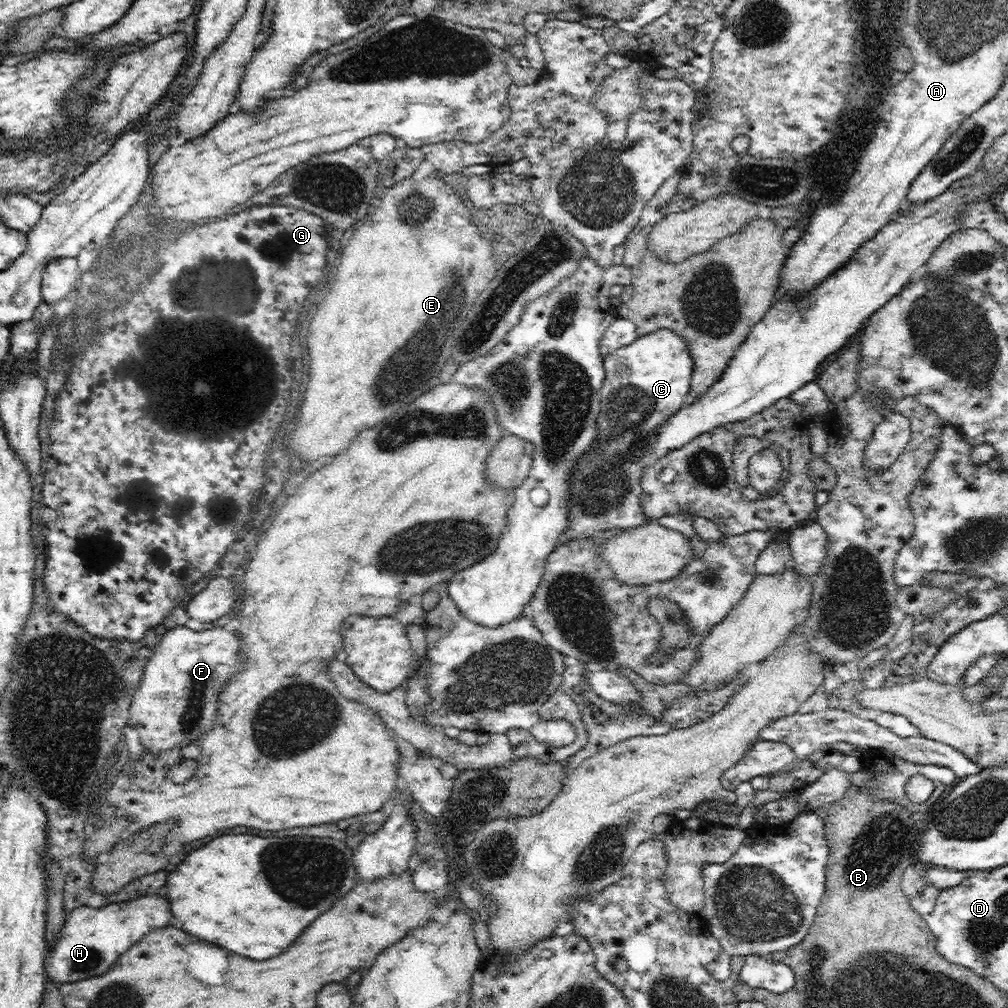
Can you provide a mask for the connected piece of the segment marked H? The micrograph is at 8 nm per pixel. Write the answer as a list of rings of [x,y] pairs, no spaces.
[[[152,894],[128,899],[121,903],[109,903],[100,908],[84,905],[70,912],[57,941],[49,948],[44,966],[47,978],[56,985],[78,982],[84,978],[100,976],[124,954],[132,944],[142,940],[150,930],[168,926],[172,918],[170,904],[166,898]]]

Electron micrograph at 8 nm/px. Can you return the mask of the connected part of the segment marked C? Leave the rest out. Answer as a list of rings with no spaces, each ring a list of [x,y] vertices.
[[[661,329],[647,336],[639,337],[632,344],[613,351],[604,358],[605,380],[599,391],[600,412],[597,418],[596,442],[592,450],[581,458],[573,468],[569,480],[569,521],[568,528],[559,537],[558,544],[590,538],[604,530],[622,528],[631,530],[642,526],[646,522],[640,495],[640,476],[649,461],[642,457],[632,457],[631,449],[640,445],[660,424],[664,424],[672,414],[680,409],[690,396],[690,383],[692,382],[692,366],[694,360],[684,339],[680,339],[674,331]]]

